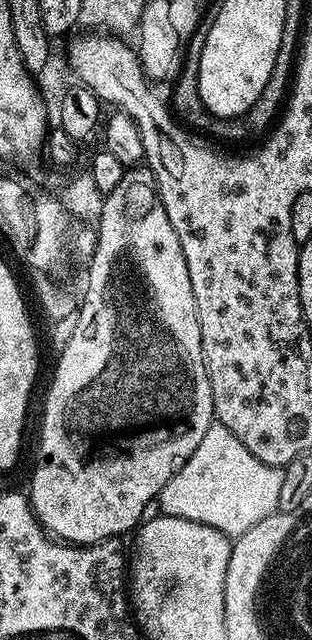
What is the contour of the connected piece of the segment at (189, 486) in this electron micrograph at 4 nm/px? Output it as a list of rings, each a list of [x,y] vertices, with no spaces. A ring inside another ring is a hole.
[[[213,422],[202,442],[182,467],[157,495],[163,515],[198,521],[218,529],[224,535],[239,538],[263,517],[278,508],[283,470],[264,464],[230,429]]]

